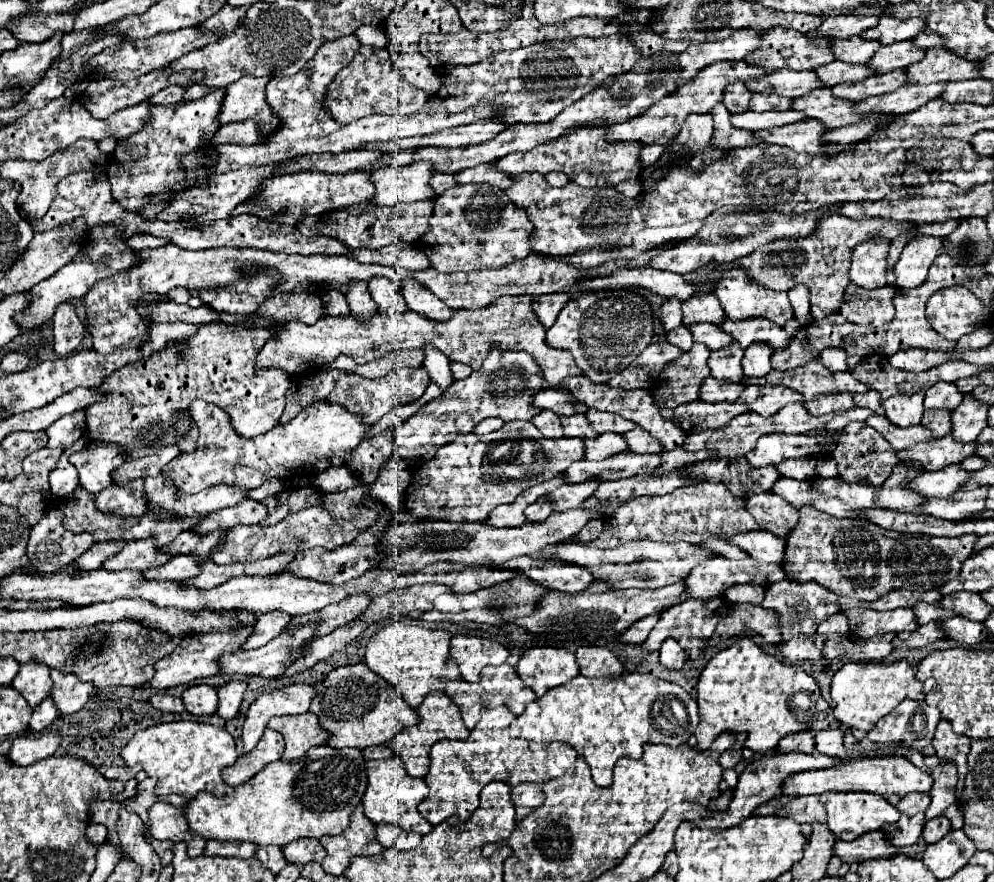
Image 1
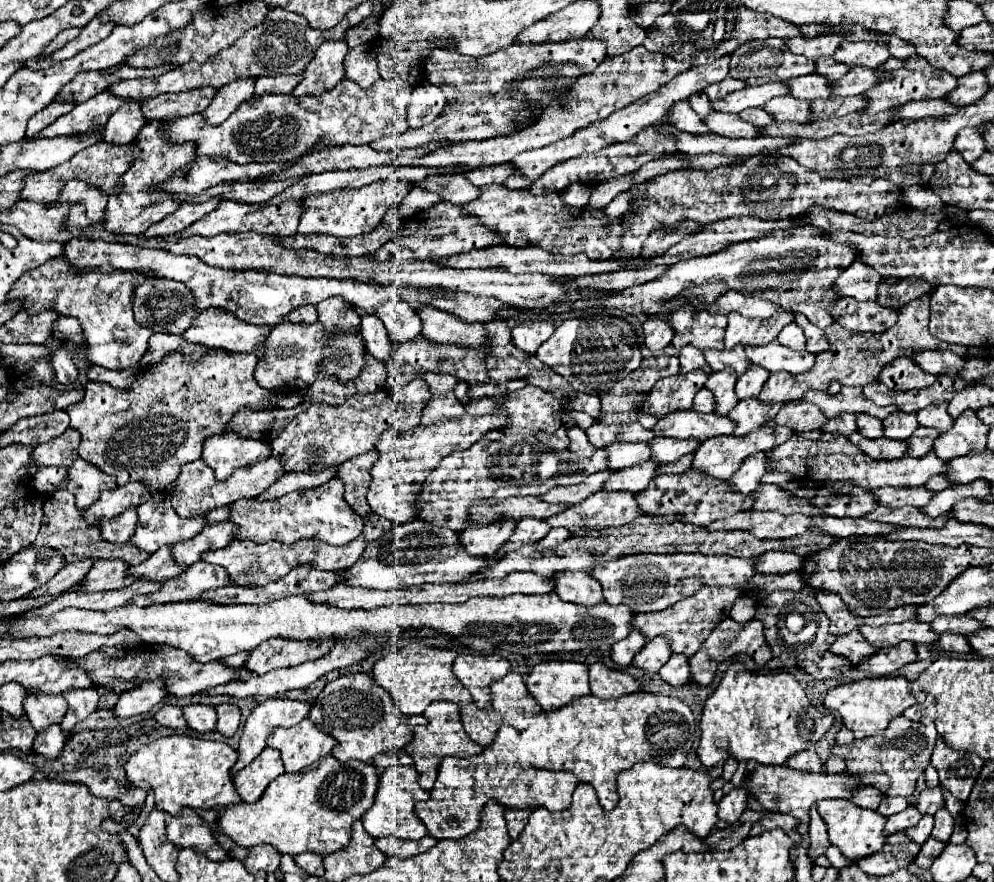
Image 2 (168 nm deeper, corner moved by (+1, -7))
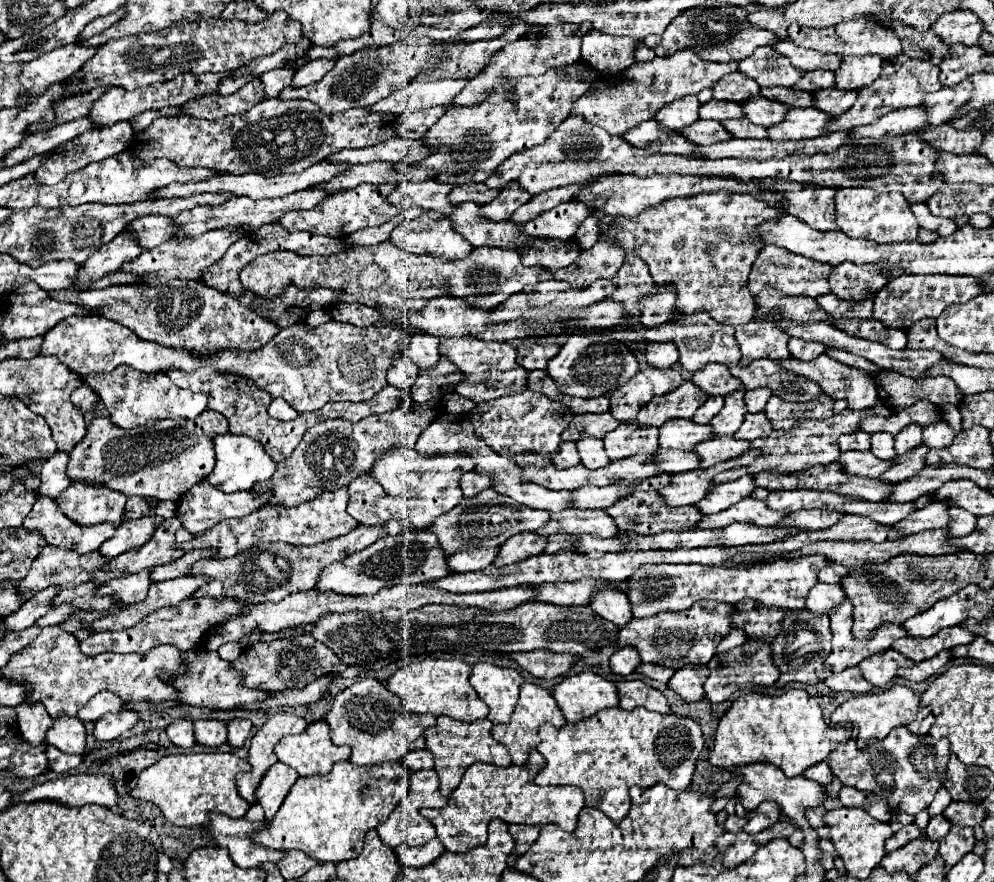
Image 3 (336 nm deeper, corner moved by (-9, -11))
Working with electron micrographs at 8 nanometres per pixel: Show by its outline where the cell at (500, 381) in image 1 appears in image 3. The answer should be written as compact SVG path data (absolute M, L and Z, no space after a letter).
M391 448L383 452L383 456L375 462L371 476L383 486L389 496L401 496L407 502L405 518L409 518L417 530L427 528L437 516L455 508L463 492L459 488L459 480L463 472L473 470L473 458L469 454L445 454L445 456L421 456L409 448Z

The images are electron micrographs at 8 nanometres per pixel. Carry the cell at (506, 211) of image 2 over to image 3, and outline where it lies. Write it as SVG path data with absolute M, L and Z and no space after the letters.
M459 204L455 212L451 212L449 220L453 220L455 232L459 232L473 248L479 246L495 246L495 248L509 248L521 252L523 244L529 240L525 234L517 234L523 226L513 224L511 220L503 222L489 222L479 216L477 204Z

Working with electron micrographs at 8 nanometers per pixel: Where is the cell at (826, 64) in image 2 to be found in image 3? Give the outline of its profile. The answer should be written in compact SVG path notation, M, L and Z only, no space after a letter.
M815 70L815 72L807 72L799 84L795 84L795 88L805 90L805 92L817 92L821 88L831 88L835 82L835 74L827 72L827 70Z

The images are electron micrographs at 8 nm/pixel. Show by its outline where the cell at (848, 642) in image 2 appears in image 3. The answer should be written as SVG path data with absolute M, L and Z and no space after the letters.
M887 650L887 652L881 652L877 656L871 656L867 660L863 660L859 664L863 676L875 686L875 688L885 688L887 682L891 682L893 678L897 678L897 672L899 668L909 668L911 662L909 658L905 658L903 654L899 654L897 650Z

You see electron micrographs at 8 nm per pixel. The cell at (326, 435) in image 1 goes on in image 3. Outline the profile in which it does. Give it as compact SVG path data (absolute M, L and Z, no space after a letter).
M207 480L195 484L187 494L183 494L177 502L177 518L183 524L183 528L187 528L191 534L199 534L211 526L215 526L221 520L227 518L241 518L241 516L249 516L251 512L255 512L259 508L259 504L267 502L271 496L271 492L263 492L263 494L255 494L251 490L247 492L235 492L235 494L225 494L219 492L217 488L213 488L211 484L207 484Z

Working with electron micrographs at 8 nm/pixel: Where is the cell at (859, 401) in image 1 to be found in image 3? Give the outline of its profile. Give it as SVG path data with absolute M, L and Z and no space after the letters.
M877 432L871 436L871 452L879 460L893 460L895 448L893 448L893 436L887 436L887 432Z

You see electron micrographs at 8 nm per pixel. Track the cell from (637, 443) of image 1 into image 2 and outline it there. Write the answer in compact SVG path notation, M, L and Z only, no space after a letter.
M653 438L649 448L653 448L653 462L677 462L683 454L691 454L699 446L697 440L665 440Z

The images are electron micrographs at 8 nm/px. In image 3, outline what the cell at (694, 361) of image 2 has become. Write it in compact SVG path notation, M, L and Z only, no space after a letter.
M707 364L703 370L695 372L691 380L709 396L727 396L735 390L743 390L743 382L731 376L729 368L723 364Z

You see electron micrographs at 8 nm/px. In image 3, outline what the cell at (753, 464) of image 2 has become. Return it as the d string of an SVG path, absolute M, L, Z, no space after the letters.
M741 476L735 482L717 484L715 488L711 488L711 492L707 492L707 496L697 504L697 508L699 512L705 512L705 514L723 512L733 504L737 504L739 500L747 498L753 492L753 488L755 488L753 476Z

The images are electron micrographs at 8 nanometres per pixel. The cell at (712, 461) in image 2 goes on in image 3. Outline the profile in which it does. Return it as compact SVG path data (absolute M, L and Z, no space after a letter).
M749 450L735 460L727 460L723 464L715 464L711 468L697 468L697 470L691 470L691 472L673 474L671 482L665 488L659 490L659 496L671 508L697 504L707 494L707 490L713 486L713 476L715 474L725 472L725 470L735 468L735 466L747 466L755 460L755 456L759 456L759 452Z

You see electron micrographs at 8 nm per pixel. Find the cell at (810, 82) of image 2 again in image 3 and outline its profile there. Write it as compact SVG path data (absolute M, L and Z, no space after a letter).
M761 88L759 94L763 98L779 100L779 102L793 106L793 108L813 106L813 94L811 92L799 92L799 90L793 90L793 88Z

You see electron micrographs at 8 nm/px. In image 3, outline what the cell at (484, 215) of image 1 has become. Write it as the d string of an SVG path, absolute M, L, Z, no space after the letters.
M425 212L411 222L401 222L391 232L389 242L409 254L439 258L463 258L473 250L471 244L453 230L451 220L437 212Z

